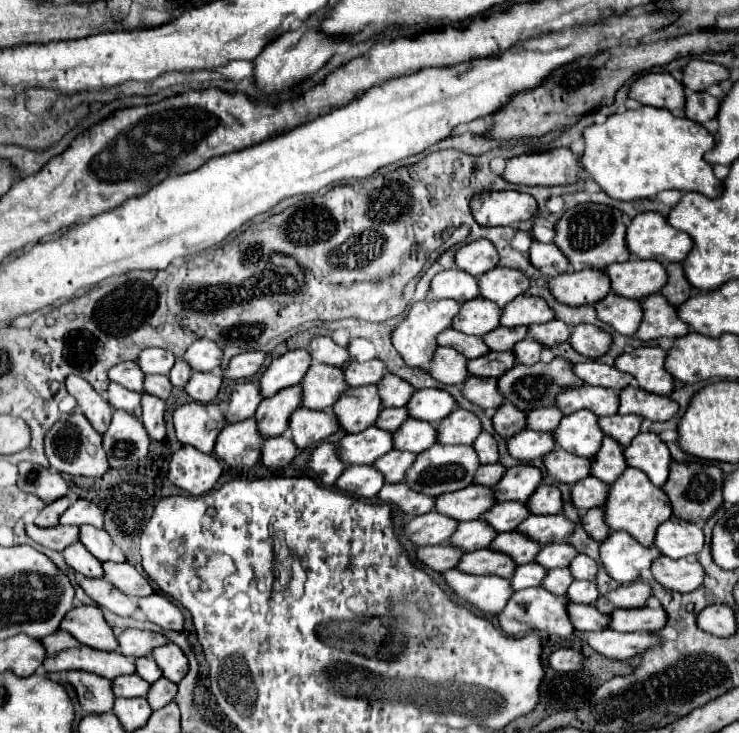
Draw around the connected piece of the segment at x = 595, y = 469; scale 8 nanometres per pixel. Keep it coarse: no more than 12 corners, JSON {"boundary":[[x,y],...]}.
{"boundary":[[604,438],[590,476],[614,482],[626,468],[622,446]]}

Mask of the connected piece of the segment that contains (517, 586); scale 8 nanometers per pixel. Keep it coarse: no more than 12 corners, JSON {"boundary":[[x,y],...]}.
{"boundary":[[536,562],[516,566],[510,578],[514,592],[540,586],[546,570]]}

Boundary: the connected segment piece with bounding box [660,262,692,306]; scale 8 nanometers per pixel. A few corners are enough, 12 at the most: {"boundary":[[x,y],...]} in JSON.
{"boundary":[[666,266],[668,282],[660,294],[680,306],[690,298],[690,284],[682,278],[682,266]]}

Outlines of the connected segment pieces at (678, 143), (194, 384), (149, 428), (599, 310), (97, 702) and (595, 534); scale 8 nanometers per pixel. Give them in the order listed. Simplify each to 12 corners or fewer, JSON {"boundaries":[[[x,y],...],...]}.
{"boundaries":[[[640,106],[584,130],[582,168],[614,200],[722,192],[714,136]],[[192,372],[184,390],[194,402],[216,398],[222,376]],[[142,394],[142,424],[164,440],[164,400]],[[610,292],[594,304],[600,322],[632,336],[642,322],[638,300]],[[72,670],[74,686],[84,712],[112,710],[110,680],[98,674]],[[600,508],[588,510],[580,518],[584,532],[596,542],[610,532],[602,522]]]}

